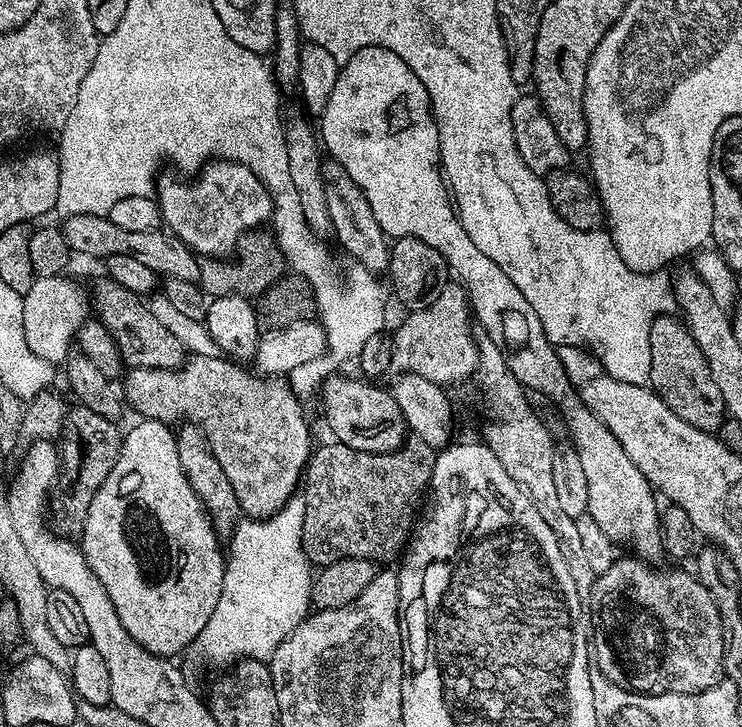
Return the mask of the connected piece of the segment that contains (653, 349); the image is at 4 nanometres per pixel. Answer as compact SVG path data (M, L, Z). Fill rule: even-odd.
M675 315L658 316L650 326L650 378L648 384L660 396L662 402L698 430L719 433L726 419L722 390L710 374L710 366L698 350L694 338L688 332L683 319Z

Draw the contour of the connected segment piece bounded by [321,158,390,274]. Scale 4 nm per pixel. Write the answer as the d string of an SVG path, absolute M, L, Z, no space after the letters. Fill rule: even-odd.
M331 158L323 161L321 178L324 180L326 206L334 238L337 238L341 246L356 259L353 261L364 271L373 274L387 273L390 240L378 226L362 190L358 190L350 174L346 174L346 170L342 170L342 166Z

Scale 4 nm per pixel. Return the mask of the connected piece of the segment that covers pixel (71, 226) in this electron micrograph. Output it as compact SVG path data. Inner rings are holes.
M90 214L67 217L63 221L62 231L73 253L81 252L84 256L101 256L101 258L126 254L130 258L138 258L142 266L150 266L150 270L154 270L157 277L199 281L201 263L196 253L186 247L177 236L167 231L157 230L138 234L135 230L121 230L119 226L114 226L114 222L110 222L107 216Z

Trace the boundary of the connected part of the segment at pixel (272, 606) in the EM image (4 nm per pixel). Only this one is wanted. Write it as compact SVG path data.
M297 494L272 516L244 518L237 524L235 534L228 542L230 546L228 545L225 561L222 591L217 605L214 606L214 613L199 632L198 638L184 652L184 659L190 665L226 668L244 659L267 661L271 659L274 650L309 615L314 572L302 546L305 512L305 498L302 494Z

